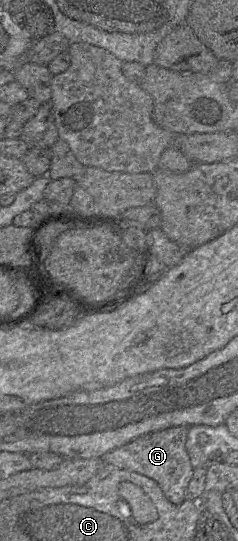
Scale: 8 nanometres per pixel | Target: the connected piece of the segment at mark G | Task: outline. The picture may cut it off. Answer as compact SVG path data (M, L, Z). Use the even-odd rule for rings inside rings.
M176 426L152 432L113 449L101 459L106 468L131 470L153 479L166 498L178 505L186 499L187 487L194 472L186 450L188 430L187 426Z

